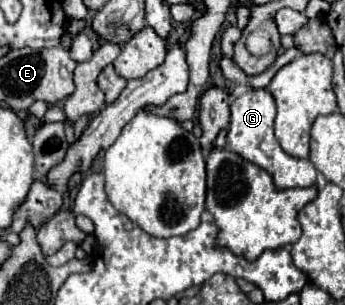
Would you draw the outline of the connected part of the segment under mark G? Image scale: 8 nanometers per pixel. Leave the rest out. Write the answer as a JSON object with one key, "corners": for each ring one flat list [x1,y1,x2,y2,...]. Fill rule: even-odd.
{"corners":[[253,89,243,93,231,103,231,123,227,131,227,147,235,153,239,153,243,159,259,165,261,169,267,169,271,173,275,185,279,189,289,187,311,187,315,185,317,169,311,165,309,159,297,159,287,155,275,135,273,135,273,119,275,119,275,99,265,89]]}

